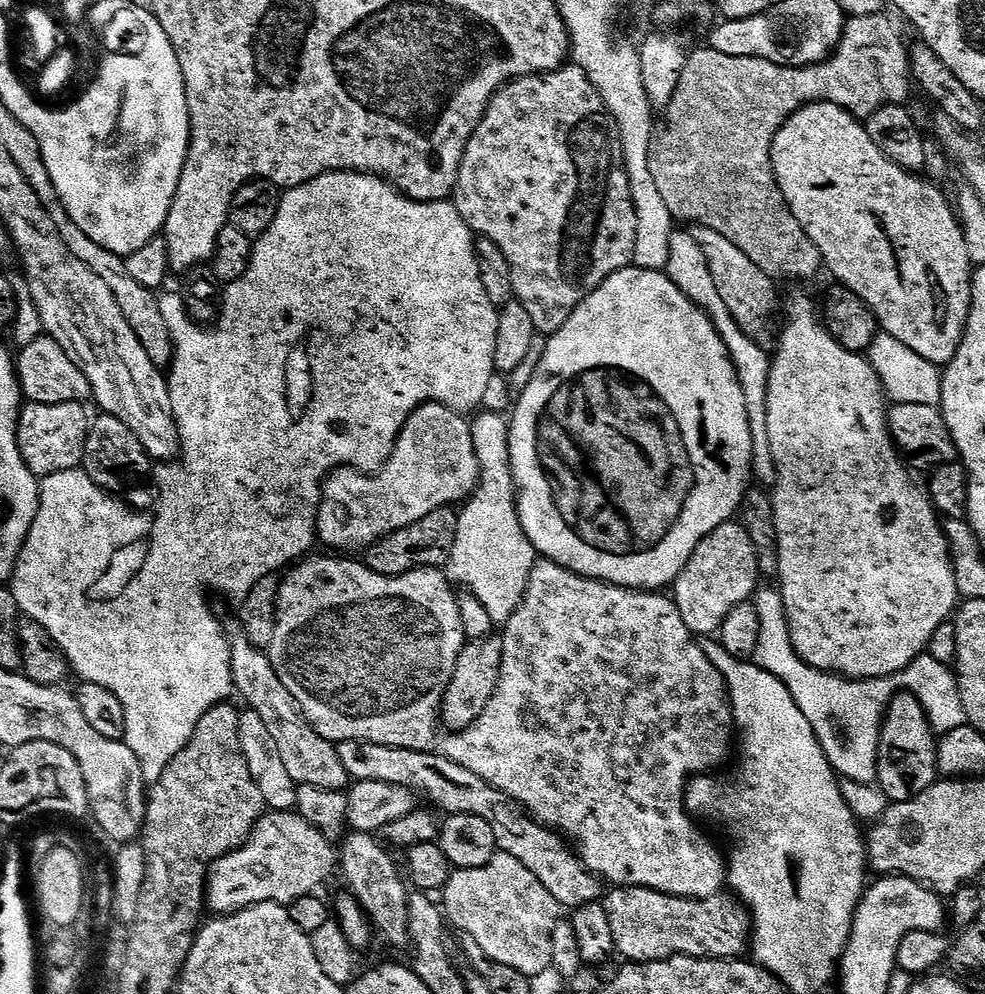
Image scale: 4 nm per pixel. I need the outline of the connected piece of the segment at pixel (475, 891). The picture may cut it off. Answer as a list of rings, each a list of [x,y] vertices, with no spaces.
[[[497,851],[484,868],[455,869],[442,896],[442,908],[451,927],[457,933],[470,934],[494,962],[513,967],[529,978],[551,965],[551,938],[561,905],[536,875],[509,852]]]

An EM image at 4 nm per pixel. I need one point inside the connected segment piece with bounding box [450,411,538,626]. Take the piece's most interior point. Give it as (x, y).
(492, 557)

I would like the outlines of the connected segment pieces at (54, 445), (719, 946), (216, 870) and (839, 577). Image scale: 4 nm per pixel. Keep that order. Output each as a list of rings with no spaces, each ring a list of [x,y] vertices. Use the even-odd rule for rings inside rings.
[[[83,403],[75,404],[29,404],[20,409],[20,426],[18,428],[18,446],[26,466],[43,478],[50,474],[65,472],[71,468],[79,469],[84,462],[84,451],[88,441],[90,415]]]
[[[649,888],[611,889],[603,899],[604,909],[614,933],[616,952],[631,963],[648,963],[650,961],[668,960],[672,956],[696,956],[700,959],[737,959],[741,957],[750,944],[751,921],[745,909],[736,910],[736,905],[729,904],[728,894],[711,896],[710,899],[694,900],[688,897],[666,895],[664,892]]]
[[[269,811],[260,817],[248,841],[236,851],[226,854],[217,860],[208,870],[206,885],[206,904],[213,908],[216,916],[231,916],[234,912],[241,912],[252,904],[261,904],[267,900],[274,900],[277,904],[288,906],[300,896],[307,896],[317,891],[316,887],[328,876],[332,867],[337,867],[338,852],[332,849],[333,841],[325,836],[316,825],[301,816],[299,811],[274,812]]]
[[[800,296],[788,308],[788,325],[784,328],[784,334],[780,338],[780,353],[773,355],[770,360],[772,369],[768,375],[768,414],[766,416],[766,426],[770,434],[770,450],[772,456],[776,459],[776,475],[774,483],[776,483],[776,494],[774,493],[774,515],[776,528],[776,546],[775,551],[780,552],[780,584],[778,583],[778,591],[780,597],[784,600],[784,616],[788,619],[788,629],[790,630],[790,638],[796,653],[810,665],[820,672],[829,672],[839,674],[844,678],[854,680],[875,680],[881,676],[895,676],[897,672],[901,672],[903,668],[907,668],[911,660],[915,660],[929,647],[929,644],[937,635],[936,632],[958,608],[958,589],[956,587],[956,566],[952,562],[952,549],[948,547],[948,538],[946,535],[945,525],[942,523],[941,517],[938,515],[935,504],[932,503],[931,495],[923,483],[919,484],[914,477],[908,473],[909,465],[902,459],[892,435],[888,429],[888,410],[889,401],[886,399],[884,384],[878,378],[878,374],[874,370],[871,360],[867,355],[851,352],[846,350],[836,341],[835,336],[828,331],[827,327],[822,323],[822,312],[816,309],[816,304],[808,296]]]

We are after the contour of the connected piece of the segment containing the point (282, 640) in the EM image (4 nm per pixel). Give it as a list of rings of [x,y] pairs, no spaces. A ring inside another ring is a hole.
[[[309,555],[307,558],[293,563],[287,569],[286,575],[288,577],[285,575],[281,579],[280,597],[276,603],[274,639],[266,650],[270,662],[274,666],[278,678],[282,678],[282,686],[286,686],[286,690],[290,690],[290,694],[296,699],[303,719],[311,724],[322,738],[333,742],[368,741],[387,744],[392,748],[412,749],[415,743],[422,743],[427,738],[431,720],[435,720],[441,715],[441,704],[451,677],[451,669],[446,666],[453,665],[456,653],[464,647],[467,641],[467,636],[462,628],[461,611],[458,608],[459,597],[455,587],[449,575],[441,567],[413,568],[401,576],[379,576],[363,562],[355,564],[352,560],[331,560],[328,556],[316,555]],[[388,598],[401,598],[403,604],[410,608],[412,614],[402,614],[388,608]],[[440,664],[446,664],[445,668],[440,670]]]

